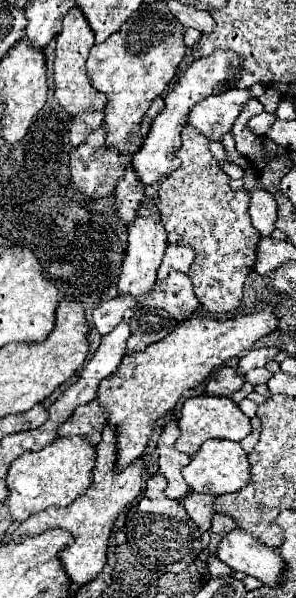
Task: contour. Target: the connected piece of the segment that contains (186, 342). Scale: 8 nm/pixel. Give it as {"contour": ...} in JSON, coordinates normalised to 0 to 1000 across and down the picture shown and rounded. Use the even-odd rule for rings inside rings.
{"contour":[[[875,515],[868,522],[801,528],[787,535],[726,535],[659,522],[544,572],[497,579],[483,589],[422,592],[395,619],[334,642],[321,662],[321,669],[361,686],[361,709],[389,716],[395,789],[422,786],[483,759],[517,706],[578,689],[625,652],[672,645],[726,612],[747,612],[767,599],[841,585],[861,569],[929,548],[936,532],[922,528],[922,515]]]}

